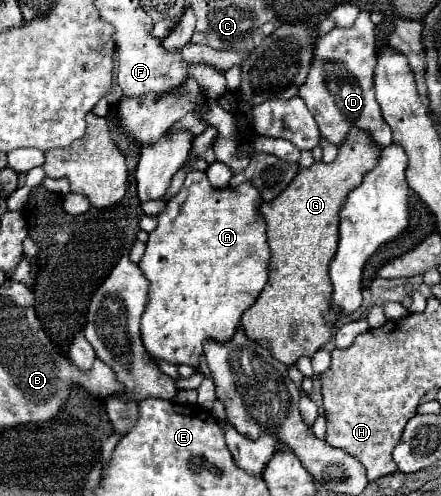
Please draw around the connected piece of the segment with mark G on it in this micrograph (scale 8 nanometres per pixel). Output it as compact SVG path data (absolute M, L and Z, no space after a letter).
M354 129L354 133L350 133L342 145L338 145L336 161L314 161L314 165L302 167L298 177L294 177L294 181L290 181L290 185L278 197L274 197L274 201L262 203L258 209L266 223L266 237L270 245L268 285L256 297L254 305L242 315L242 327L250 339L264 343L284 365L294 365L302 355L312 357L332 335L336 315L330 309L332 283L328 277L328 263L338 245L338 213L348 193L356 189L362 183L362 177L378 163L380 151L382 147L370 145L370 137L366 137L366 133L358 133L358 129Z

